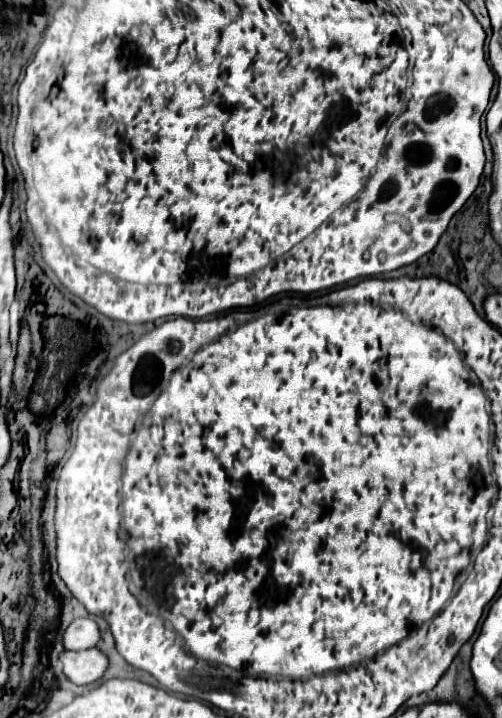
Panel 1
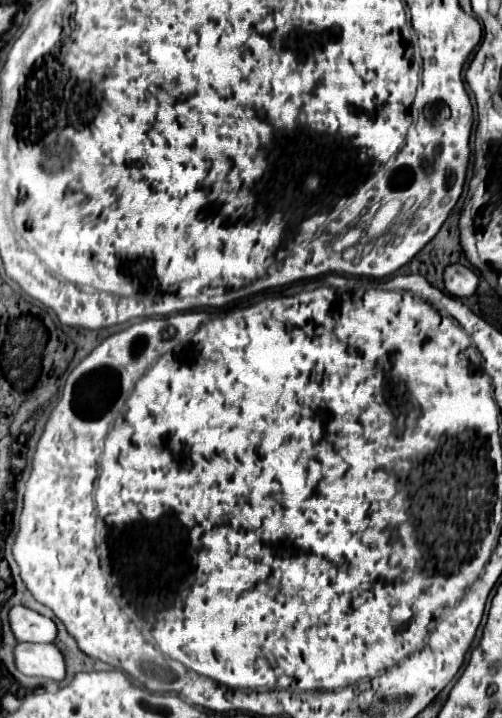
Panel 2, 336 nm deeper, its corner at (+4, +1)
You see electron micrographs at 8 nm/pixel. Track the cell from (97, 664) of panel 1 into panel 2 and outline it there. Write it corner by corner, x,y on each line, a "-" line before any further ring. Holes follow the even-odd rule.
20,642
14,650
16,666
26,676
44,676
50,680
66,678
64,654
54,644
28,644

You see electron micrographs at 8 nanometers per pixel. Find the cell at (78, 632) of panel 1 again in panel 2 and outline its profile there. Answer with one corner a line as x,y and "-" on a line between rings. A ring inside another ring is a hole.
14,606
10,610
10,626
16,636
16,646
20,642
54,644
54,640
58,636
58,628
56,628
54,620
50,620
26,606

